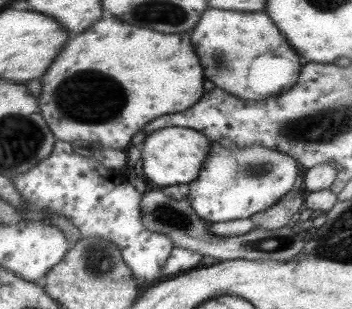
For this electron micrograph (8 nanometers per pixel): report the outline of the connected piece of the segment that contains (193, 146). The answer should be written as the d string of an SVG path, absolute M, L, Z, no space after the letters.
M168 127L160 129L146 137L144 149L142 149L142 161L144 161L144 177L155 188L169 187L170 185L192 184L203 171L213 142L206 134L185 127Z

